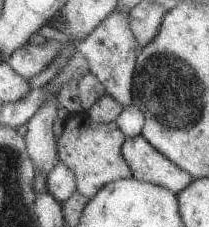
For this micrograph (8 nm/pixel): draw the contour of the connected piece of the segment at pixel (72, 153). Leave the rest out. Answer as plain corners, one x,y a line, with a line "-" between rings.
76,111
68,115
63,122
60,137
57,138
57,157
75,174
75,190
87,199
92,198
101,186
131,177
131,170
124,158
120,147
125,136
120,132
115,121
97,123
87,116
87,112

